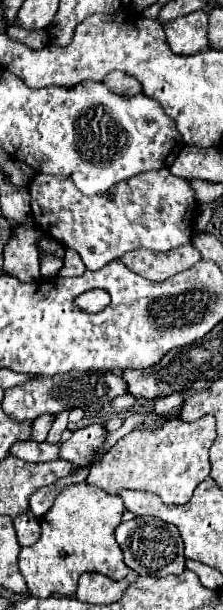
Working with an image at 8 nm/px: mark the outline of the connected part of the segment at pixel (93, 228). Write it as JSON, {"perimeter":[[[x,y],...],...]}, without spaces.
{"perimeter":[[[168,169],[146,171],[92,197],[80,193],[66,177],[40,173],[32,179],[28,191],[36,225],[64,247],[78,251],[90,271],[98,271],[112,259],[134,249],[170,251],[192,243],[194,209],[198,209],[198,201],[190,181],[174,179]]]}

